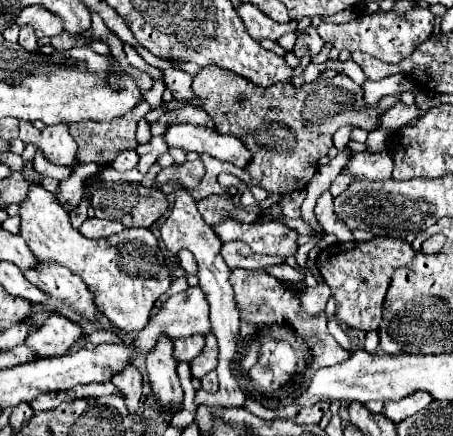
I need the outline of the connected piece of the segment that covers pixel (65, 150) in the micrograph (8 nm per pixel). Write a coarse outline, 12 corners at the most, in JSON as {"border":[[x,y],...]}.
{"border":[[21,121],[19,137],[57,165],[75,163],[69,125],[37,129]]}

